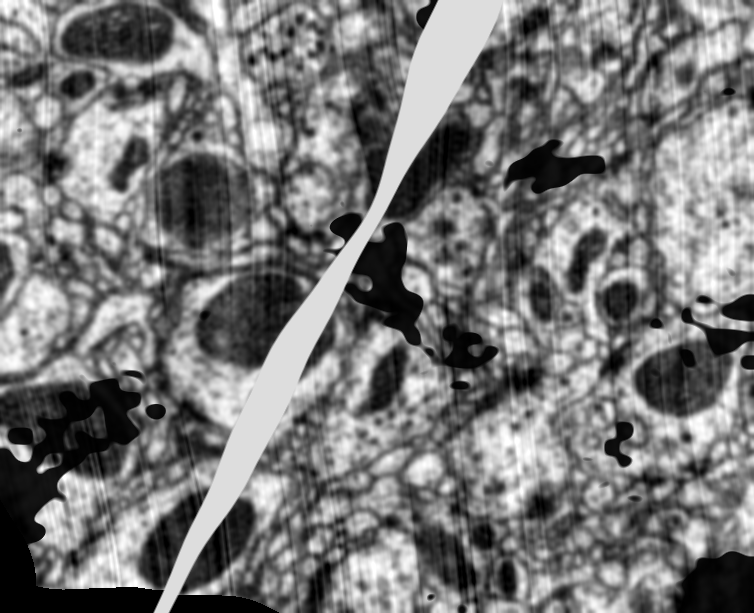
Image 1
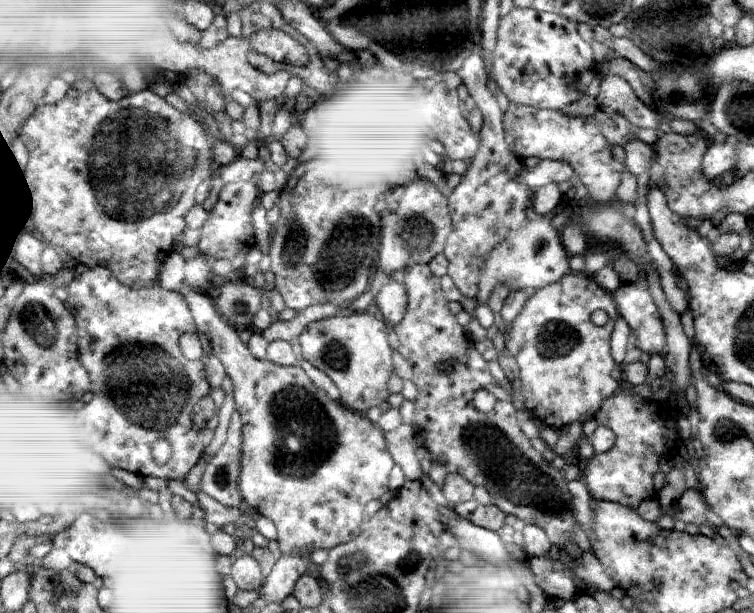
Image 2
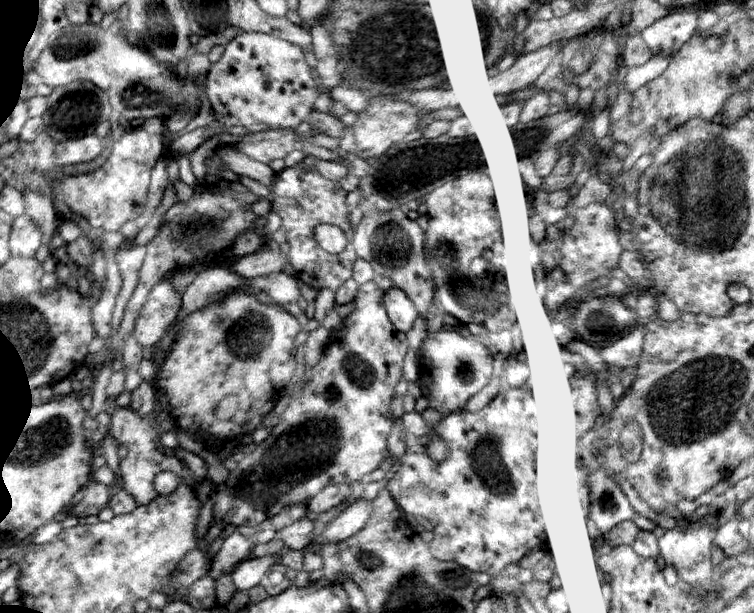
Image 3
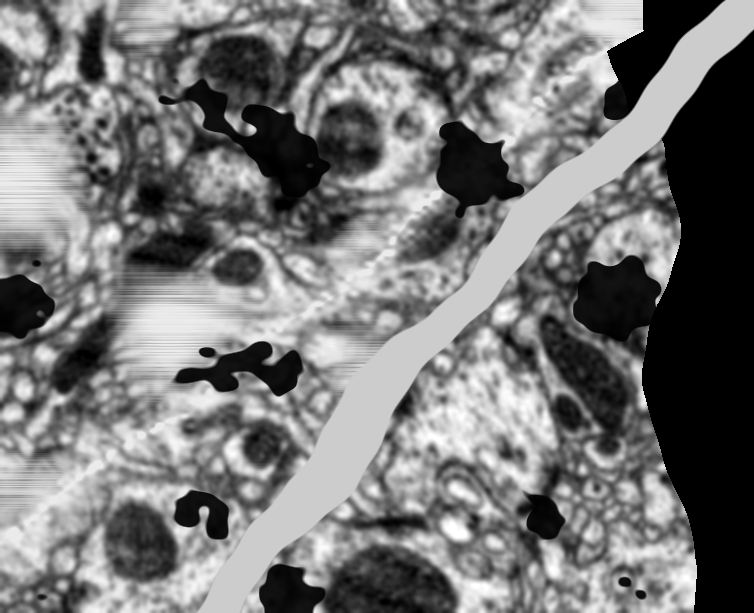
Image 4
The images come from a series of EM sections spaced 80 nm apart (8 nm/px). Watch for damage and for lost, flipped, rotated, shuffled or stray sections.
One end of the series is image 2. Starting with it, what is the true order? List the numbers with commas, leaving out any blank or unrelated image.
2, 3, 4, 1

